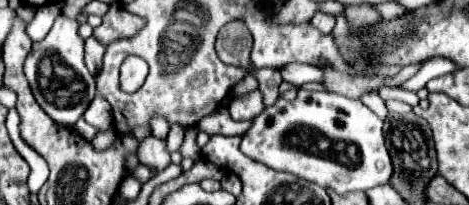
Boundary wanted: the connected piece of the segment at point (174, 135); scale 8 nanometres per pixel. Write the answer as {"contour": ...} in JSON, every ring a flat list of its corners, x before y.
{"contour":[[173,124,170,127,167,135,167,150,170,154,179,150,187,129,188,127,183,127,179,124]]}

